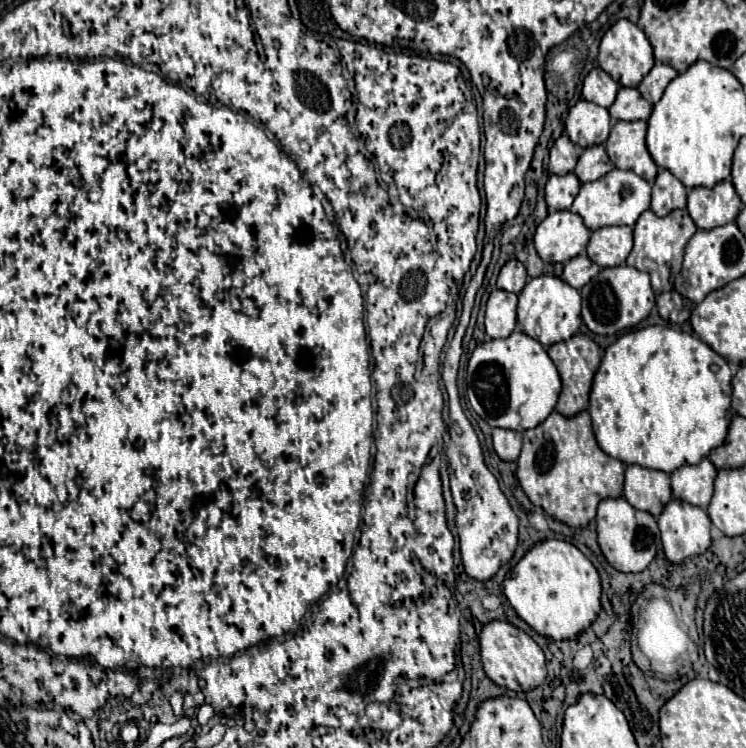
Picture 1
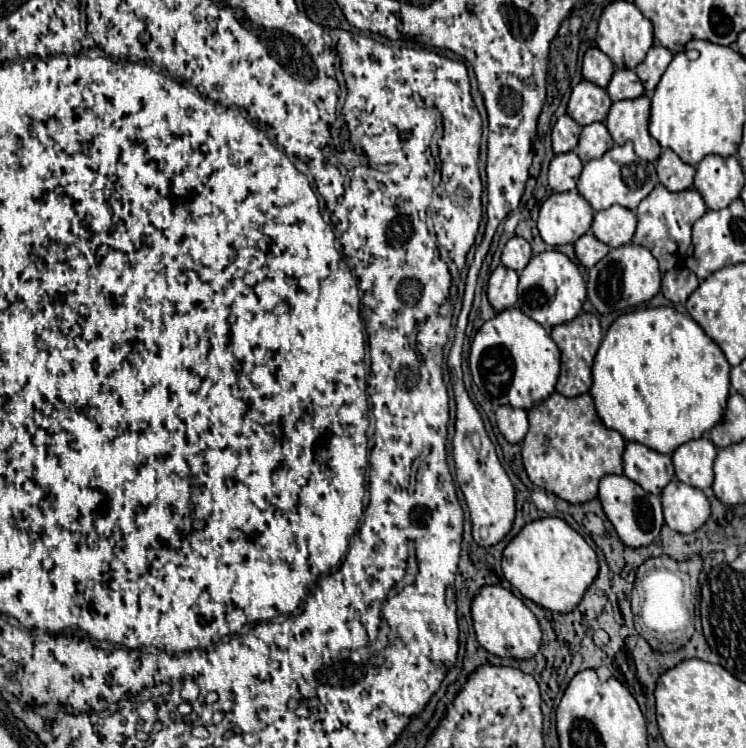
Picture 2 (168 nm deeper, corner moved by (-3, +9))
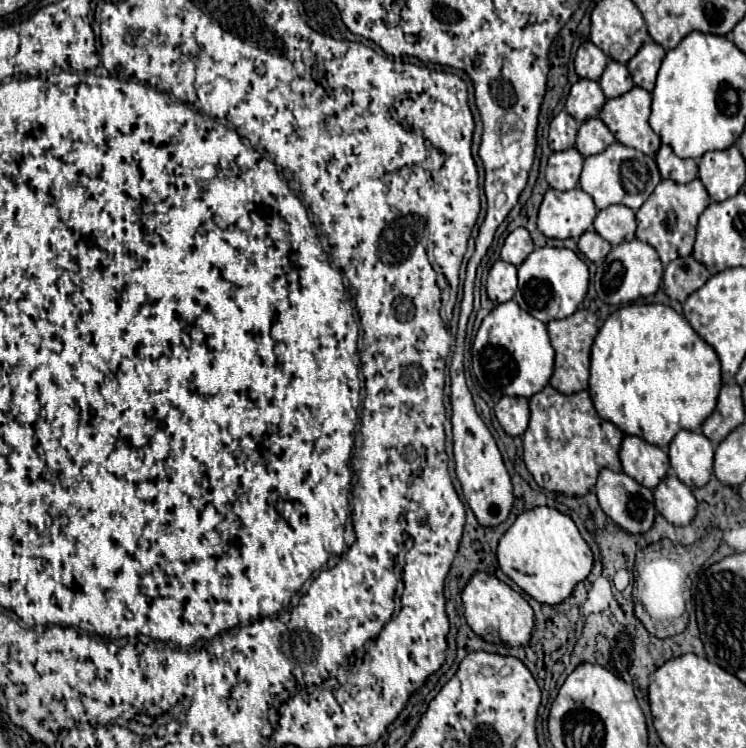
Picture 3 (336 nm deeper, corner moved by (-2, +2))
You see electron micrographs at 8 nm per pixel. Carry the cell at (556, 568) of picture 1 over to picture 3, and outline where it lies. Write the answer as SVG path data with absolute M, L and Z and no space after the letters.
M548 506L520 514L500 538L496 556L500 570L518 588L522 588L540 604L548 606L562 604L574 592L576 584L586 580L592 570L592 550L580 536L572 518Z

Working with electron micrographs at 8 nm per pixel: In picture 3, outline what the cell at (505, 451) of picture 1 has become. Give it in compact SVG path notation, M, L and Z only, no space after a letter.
M502 398L496 408L496 418L508 436L522 436L528 428L528 400L524 398Z

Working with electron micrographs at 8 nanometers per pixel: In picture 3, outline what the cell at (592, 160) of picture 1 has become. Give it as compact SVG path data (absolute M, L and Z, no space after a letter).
M590 118L588 122L584 122L578 130L578 140L576 140L576 150L588 158L594 154L604 152L610 144L614 144L614 136L612 132L604 126L604 122L600 122L600 118Z

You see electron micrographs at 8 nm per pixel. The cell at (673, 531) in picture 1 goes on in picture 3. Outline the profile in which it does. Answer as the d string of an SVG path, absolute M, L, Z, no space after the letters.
M666 476L654 490L656 510L674 526L688 526L696 512L698 504L688 486L684 486L676 476Z

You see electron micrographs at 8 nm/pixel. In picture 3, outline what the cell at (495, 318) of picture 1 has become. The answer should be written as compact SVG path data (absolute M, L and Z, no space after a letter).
M498 260L488 272L486 294L494 304L502 304L512 300L514 292L516 292L516 268L512 264Z

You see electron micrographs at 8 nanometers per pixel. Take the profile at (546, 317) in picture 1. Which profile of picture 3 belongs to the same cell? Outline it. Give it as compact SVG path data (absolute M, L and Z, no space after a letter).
M538 248L534 250L524 264L518 268L518 290L514 302L526 310L530 316L548 324L552 320L562 320L572 316L588 290L588 266L580 256L568 248Z

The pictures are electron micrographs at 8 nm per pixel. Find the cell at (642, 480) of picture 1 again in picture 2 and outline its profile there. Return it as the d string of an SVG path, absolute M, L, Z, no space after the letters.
M629 441L625 445L623 469L631 481L639 483L645 491L655 495L659 495L673 477L671 455L657 453L637 441Z

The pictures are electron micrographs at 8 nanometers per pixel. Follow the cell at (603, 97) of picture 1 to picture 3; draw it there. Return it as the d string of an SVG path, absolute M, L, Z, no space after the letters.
M588 40L588 42L584 42L584 44L578 48L574 64L576 64L576 74L578 74L580 78L598 82L600 76L602 76L602 72L604 72L606 66L608 66L608 56L606 56L598 46L594 46L594 44Z

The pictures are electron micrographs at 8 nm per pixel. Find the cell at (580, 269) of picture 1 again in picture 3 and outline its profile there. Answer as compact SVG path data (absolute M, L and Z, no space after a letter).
M594 228L586 230L586 232L580 236L580 240L578 240L578 250L580 250L580 254L586 256L590 262L600 262L600 260L604 260L606 254L610 252L610 248L612 248L612 246L610 246L608 242L604 242L604 238L600 238Z

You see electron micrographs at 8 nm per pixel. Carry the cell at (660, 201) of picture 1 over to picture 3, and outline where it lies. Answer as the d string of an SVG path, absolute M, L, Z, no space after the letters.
M662 146L656 152L656 164L660 168L662 178L668 178L676 184L688 184L698 178L698 164L696 160L682 160L678 158L670 146Z

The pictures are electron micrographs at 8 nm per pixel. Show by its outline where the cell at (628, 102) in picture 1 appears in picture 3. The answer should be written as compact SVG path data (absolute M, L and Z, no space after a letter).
M608 62L598 84L604 90L606 98L618 98L634 88L634 82L632 82L632 76L628 74L626 64L620 64L620 62Z

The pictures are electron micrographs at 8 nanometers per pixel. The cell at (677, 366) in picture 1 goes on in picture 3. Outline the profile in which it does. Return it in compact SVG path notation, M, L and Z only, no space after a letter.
M630 304L618 308L600 328L590 360L590 396L598 416L612 422L628 436L638 436L648 444L666 448L676 432L696 432L712 414L722 388L720 360L714 348L704 342L692 326L670 306L662 304Z

